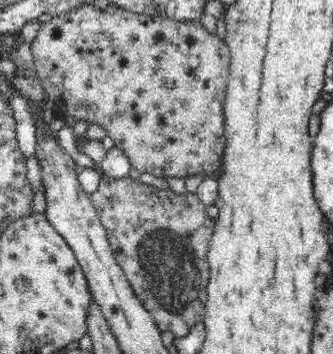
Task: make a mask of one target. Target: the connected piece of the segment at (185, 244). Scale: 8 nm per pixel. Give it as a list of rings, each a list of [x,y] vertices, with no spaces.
[[[106,174],[100,178],[99,188],[89,194],[100,221],[107,233],[115,258],[131,283],[135,296],[151,312],[161,331],[172,331],[182,337],[192,327],[203,321],[207,285],[210,277],[207,260],[208,243],[215,227],[215,220],[206,214],[207,205],[191,192],[175,194],[170,188],[153,188],[130,176],[114,179]]]

